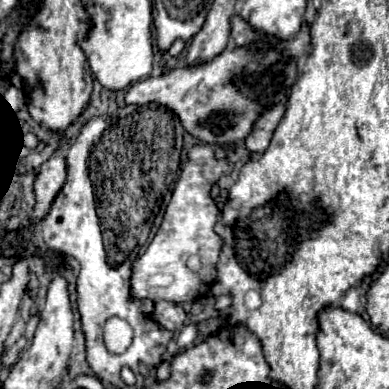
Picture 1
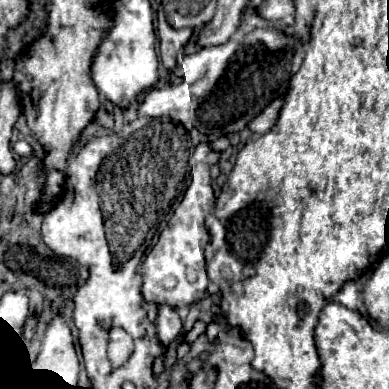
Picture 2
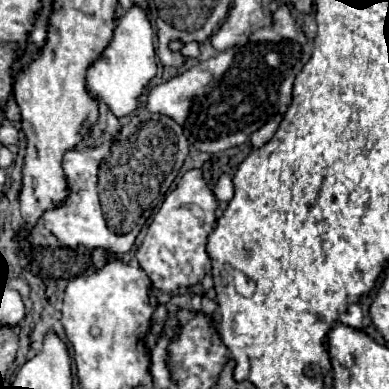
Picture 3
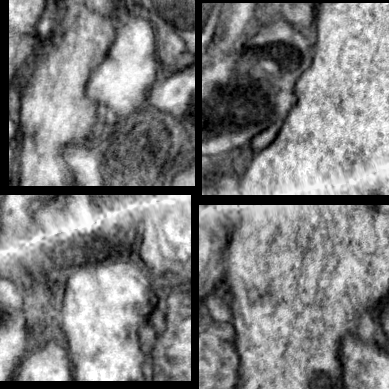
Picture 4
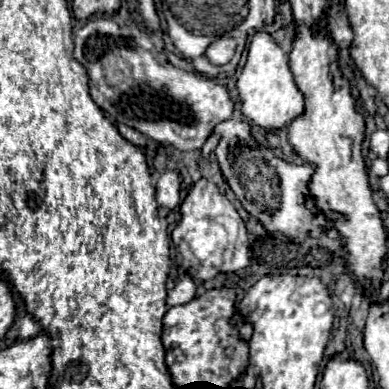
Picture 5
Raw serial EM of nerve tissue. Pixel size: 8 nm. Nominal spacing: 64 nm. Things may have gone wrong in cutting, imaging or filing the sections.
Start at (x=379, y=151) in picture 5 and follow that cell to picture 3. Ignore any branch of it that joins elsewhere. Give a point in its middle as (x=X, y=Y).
(x=8, y=136)

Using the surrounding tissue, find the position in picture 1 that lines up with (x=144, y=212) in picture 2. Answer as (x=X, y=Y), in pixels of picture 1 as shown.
(x=133, y=204)

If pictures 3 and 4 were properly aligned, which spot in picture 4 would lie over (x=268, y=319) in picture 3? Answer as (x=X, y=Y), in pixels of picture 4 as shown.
(x=280, y=330)

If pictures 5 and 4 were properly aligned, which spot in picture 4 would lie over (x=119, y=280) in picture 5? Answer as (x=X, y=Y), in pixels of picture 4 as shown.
(x=280, y=289)

